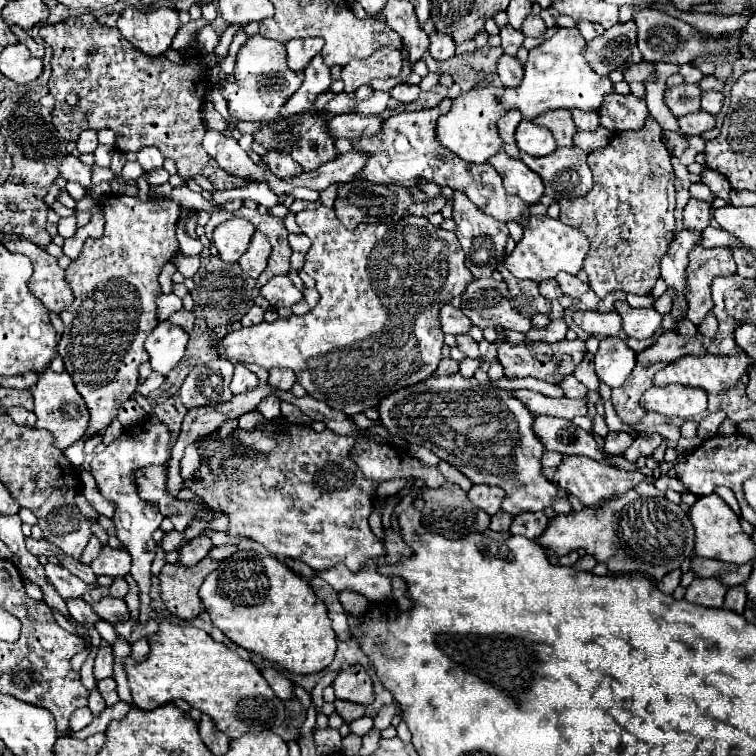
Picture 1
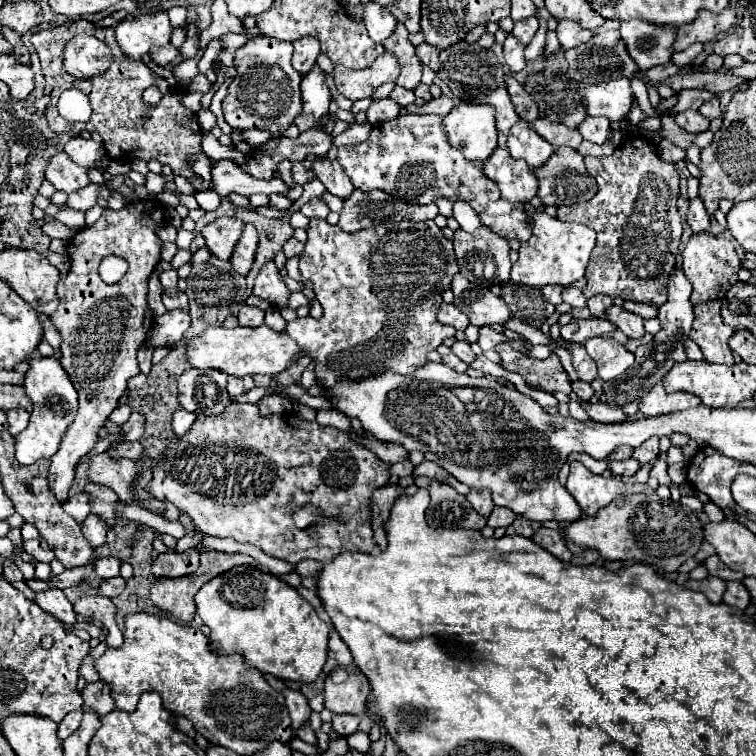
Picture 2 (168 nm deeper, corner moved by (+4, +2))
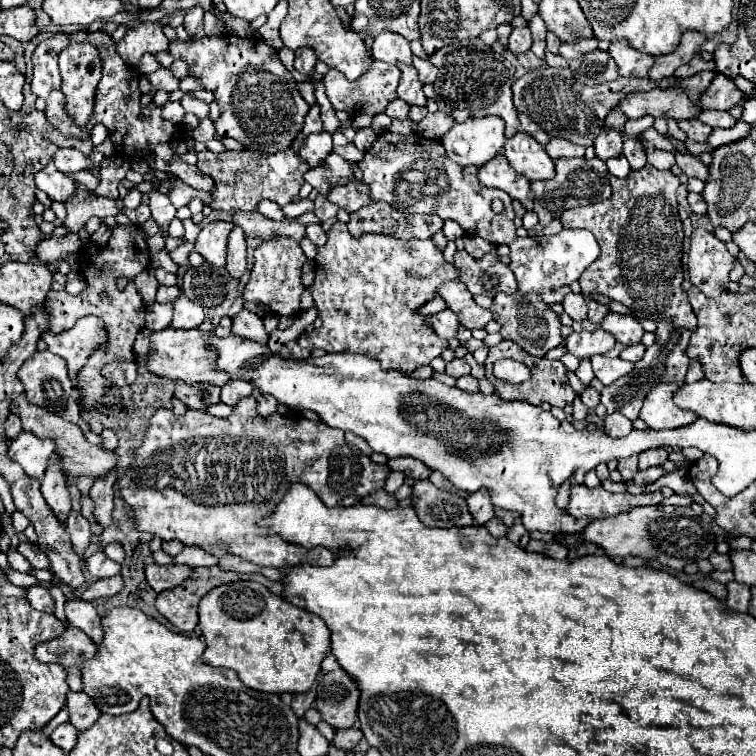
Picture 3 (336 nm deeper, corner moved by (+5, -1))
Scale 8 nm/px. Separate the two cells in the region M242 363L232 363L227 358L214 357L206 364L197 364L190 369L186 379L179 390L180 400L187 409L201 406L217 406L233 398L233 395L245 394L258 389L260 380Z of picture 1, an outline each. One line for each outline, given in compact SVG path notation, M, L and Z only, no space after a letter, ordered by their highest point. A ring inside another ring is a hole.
M222 357L195 365L179 390L180 400L187 409L230 401L233 398L230 384L234 370L235 363Z
M235 363L235 370L230 384L230 390L233 395L245 394L251 390L258 389L260 380L242 363Z

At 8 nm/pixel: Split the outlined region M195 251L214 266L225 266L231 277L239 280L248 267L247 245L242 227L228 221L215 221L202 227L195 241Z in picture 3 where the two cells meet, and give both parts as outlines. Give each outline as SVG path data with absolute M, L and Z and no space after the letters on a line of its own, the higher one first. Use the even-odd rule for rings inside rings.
M215 221L202 227L195 241L195 251L214 266L226 265L228 238L235 224L228 221Z
M235 226L231 230L226 249L226 271L231 277L239 280L248 267L247 245L242 227Z

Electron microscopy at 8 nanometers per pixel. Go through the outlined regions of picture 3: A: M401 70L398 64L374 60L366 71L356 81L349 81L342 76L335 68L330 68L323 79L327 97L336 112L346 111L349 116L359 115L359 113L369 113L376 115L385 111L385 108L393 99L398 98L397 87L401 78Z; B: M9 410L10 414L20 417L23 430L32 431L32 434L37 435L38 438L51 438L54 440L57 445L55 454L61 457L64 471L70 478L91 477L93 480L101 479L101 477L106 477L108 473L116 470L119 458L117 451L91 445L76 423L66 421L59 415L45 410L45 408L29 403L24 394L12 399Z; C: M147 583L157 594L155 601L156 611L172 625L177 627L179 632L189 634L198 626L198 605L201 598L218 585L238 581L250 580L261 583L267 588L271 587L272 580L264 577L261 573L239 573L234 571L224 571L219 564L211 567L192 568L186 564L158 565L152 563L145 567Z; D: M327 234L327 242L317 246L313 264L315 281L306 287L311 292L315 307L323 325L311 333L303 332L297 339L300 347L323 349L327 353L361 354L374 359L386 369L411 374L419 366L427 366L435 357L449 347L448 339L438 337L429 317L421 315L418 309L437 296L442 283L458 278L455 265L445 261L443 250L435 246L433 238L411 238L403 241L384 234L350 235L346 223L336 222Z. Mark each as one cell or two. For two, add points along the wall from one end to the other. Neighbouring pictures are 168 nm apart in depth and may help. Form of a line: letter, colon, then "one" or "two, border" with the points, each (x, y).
A: one
B: one
C: two, border (192, 568), (182, 582), (171, 588), (161, 590), (157, 594)
D: one

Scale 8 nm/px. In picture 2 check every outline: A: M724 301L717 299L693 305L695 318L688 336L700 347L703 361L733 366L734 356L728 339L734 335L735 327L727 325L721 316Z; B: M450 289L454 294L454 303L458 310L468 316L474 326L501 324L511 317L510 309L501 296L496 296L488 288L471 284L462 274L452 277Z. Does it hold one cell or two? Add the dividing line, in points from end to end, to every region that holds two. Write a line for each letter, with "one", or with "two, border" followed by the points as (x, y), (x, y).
A: one
B: one

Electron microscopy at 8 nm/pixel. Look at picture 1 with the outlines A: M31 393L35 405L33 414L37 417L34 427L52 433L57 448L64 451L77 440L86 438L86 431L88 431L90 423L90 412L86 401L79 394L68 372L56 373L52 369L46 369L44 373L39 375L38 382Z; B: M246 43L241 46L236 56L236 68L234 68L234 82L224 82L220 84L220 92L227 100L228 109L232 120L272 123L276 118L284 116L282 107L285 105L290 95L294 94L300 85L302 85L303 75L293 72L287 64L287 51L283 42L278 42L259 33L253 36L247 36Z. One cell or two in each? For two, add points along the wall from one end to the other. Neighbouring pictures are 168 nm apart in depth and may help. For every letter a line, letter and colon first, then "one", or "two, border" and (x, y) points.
A: one
B: one

